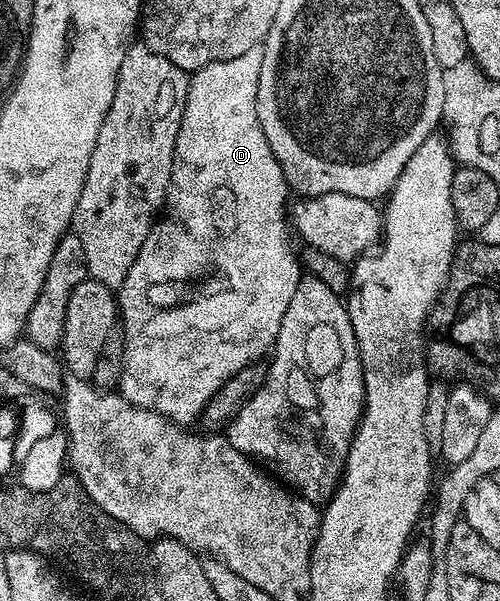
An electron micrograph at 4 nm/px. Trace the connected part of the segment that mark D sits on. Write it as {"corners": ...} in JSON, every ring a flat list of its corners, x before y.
{"corners":[[257,47,245,50,245,54,237,54,237,58,213,62,190,73,187,101,181,114,181,126,177,130,177,142,173,150,173,170,165,207,151,227,141,250,137,250,137,262,129,264,129,274,125,274,125,282,117,289,121,332,123,328,123,373,119,376,118,391,130,404,136,404,150,412,159,412,166,420,174,420,180,426,190,425,190,420,198,421,209,398,213,398,213,394,217,394,217,390,221,390,221,386,225,386,225,382,229,382,229,378,233,378,237,370,256,363,263,355,266,357,272,351,281,318,285,318,285,310,293,298,293,290,297,290,301,279,301,264,297,259,297,252,291,249,292,233,285,215,285,204,283,208,283,195,288,195,289,192,287,179,283,176,281,166,265,138,265,130,261,130,261,122,257,118,257,86,262,61,262,47]]}

